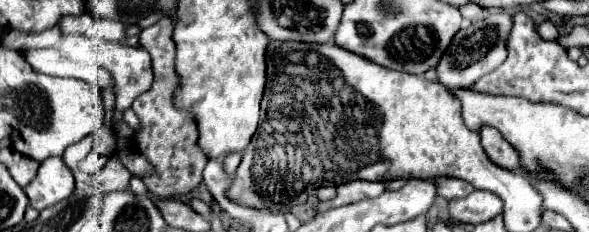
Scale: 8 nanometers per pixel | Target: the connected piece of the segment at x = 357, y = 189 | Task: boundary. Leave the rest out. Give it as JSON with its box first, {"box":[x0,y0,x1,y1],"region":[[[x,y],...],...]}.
{"box":[316,181,384,211],"region":[[[352,181],[346,185],[338,187],[338,195],[334,201],[326,201],[326,203],[318,203],[316,211],[326,211],[326,207],[338,207],[338,205],[350,205],[368,197],[378,197],[380,193],[384,193],[384,181]]]}

